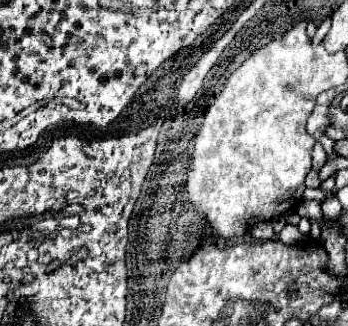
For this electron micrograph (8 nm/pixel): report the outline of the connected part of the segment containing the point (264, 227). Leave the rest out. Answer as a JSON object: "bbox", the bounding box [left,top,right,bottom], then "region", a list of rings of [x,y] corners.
{"bbox":[252,221,275,240],"region":[[[269,221],[259,222],[253,227],[252,235],[257,239],[269,240],[275,237],[272,223]]]}

